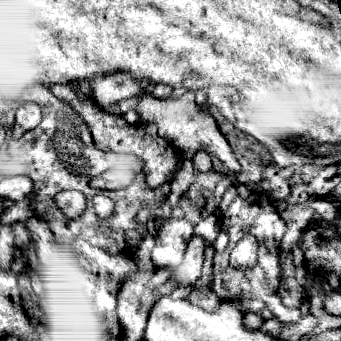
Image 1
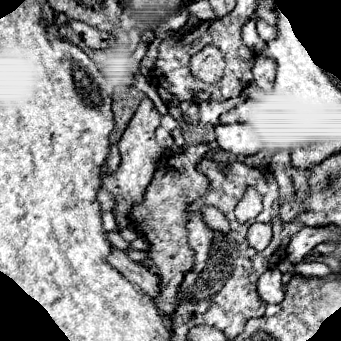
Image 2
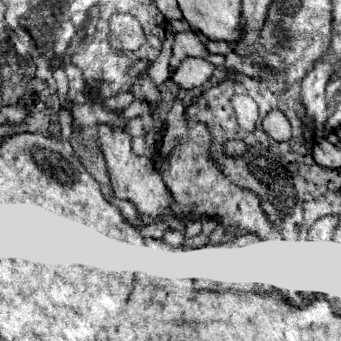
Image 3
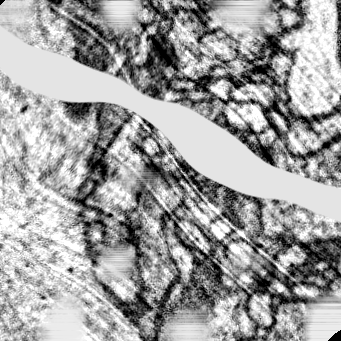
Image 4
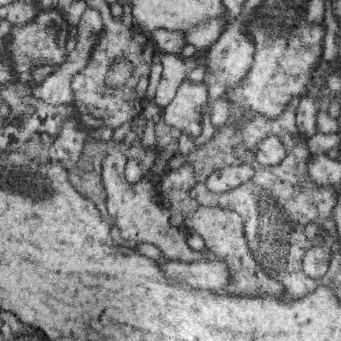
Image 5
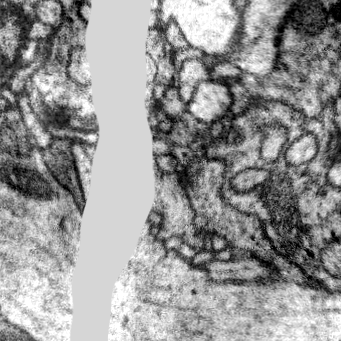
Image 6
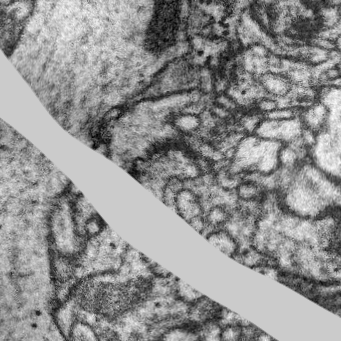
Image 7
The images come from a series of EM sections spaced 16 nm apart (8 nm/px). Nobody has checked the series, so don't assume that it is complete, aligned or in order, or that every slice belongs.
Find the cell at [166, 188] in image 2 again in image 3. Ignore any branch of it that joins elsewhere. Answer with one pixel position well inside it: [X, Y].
[184, 149]

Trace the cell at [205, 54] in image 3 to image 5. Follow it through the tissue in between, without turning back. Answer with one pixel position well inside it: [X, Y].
[174, 70]

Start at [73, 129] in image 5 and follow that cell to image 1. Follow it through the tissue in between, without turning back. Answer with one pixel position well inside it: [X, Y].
[275, 178]

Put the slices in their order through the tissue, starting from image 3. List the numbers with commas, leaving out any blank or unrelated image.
3, 2, 6, 4, 1, 7, 5

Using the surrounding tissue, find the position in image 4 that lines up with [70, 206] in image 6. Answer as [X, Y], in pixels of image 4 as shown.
[85, 148]

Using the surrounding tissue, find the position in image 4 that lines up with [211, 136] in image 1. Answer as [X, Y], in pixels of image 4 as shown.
[123, 144]

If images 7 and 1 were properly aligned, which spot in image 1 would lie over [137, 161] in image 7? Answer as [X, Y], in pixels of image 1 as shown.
[155, 126]

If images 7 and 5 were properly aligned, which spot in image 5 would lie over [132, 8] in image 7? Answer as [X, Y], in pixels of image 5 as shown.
[8, 213]

